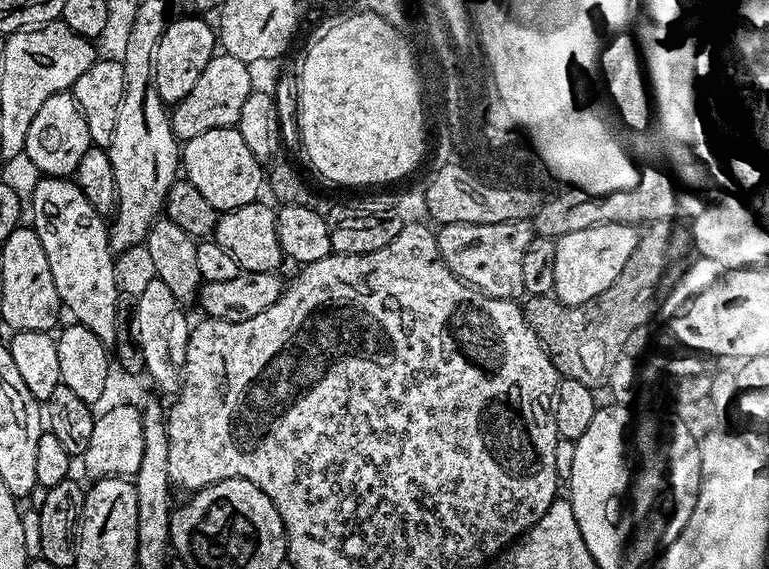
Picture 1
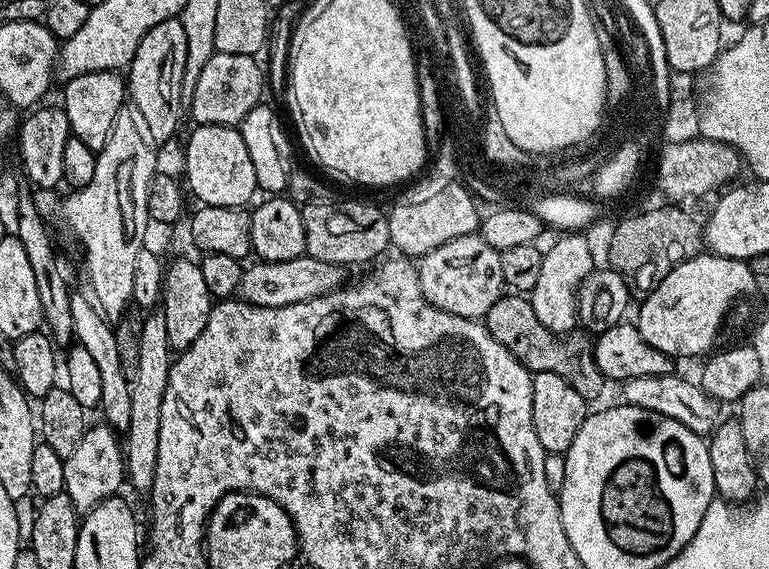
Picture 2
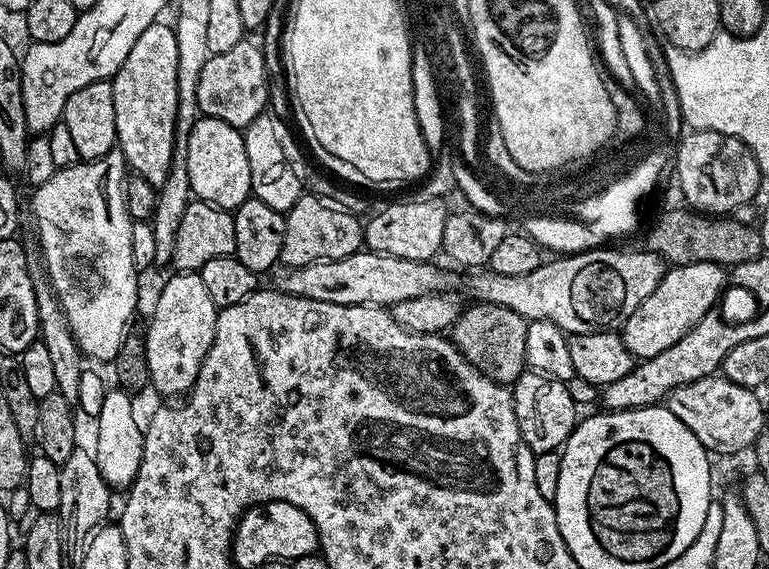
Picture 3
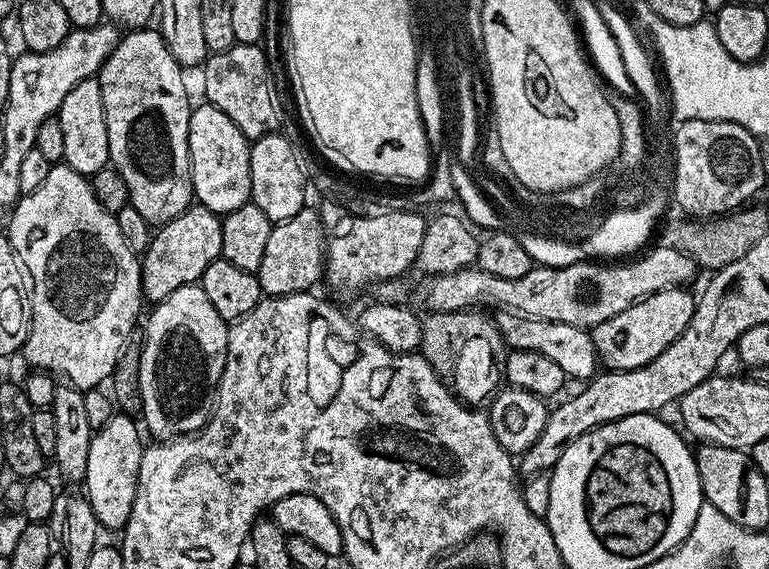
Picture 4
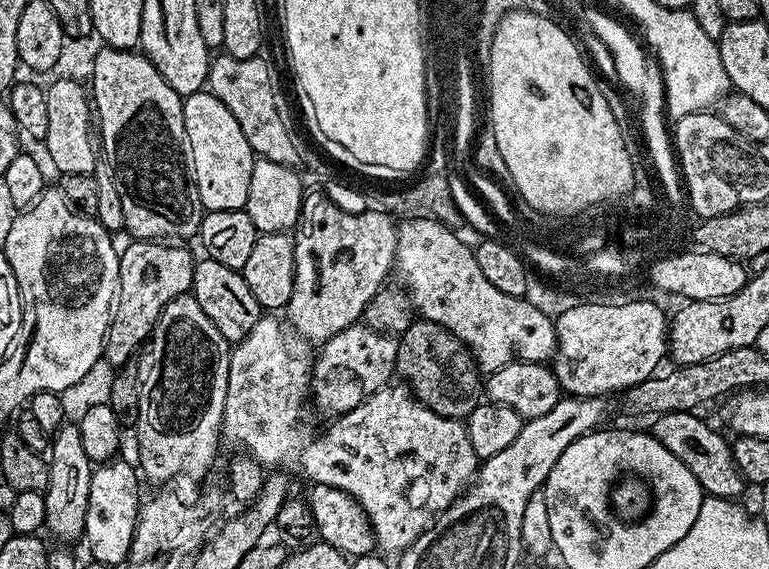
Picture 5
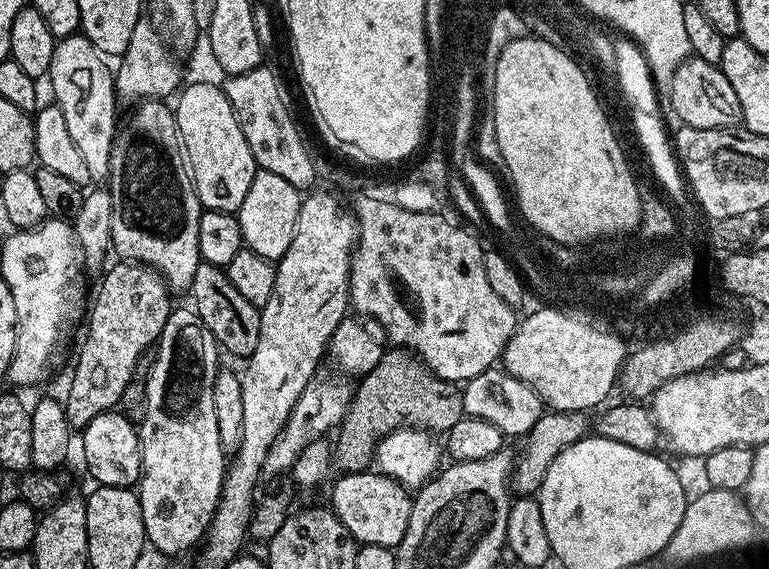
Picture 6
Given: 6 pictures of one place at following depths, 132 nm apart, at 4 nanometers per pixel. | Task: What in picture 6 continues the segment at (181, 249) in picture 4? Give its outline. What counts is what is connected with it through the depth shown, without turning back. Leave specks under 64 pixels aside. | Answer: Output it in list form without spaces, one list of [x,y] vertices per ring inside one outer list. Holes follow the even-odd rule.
[[[116,262],[101,278],[88,316],[88,333],[72,372],[68,400],[63,401],[69,429],[82,430],[98,414],[111,412],[119,405],[122,390],[126,390],[137,364],[141,363],[140,355],[159,341],[166,318],[172,313],[174,301],[168,295],[170,289],[163,276],[146,264]]]

